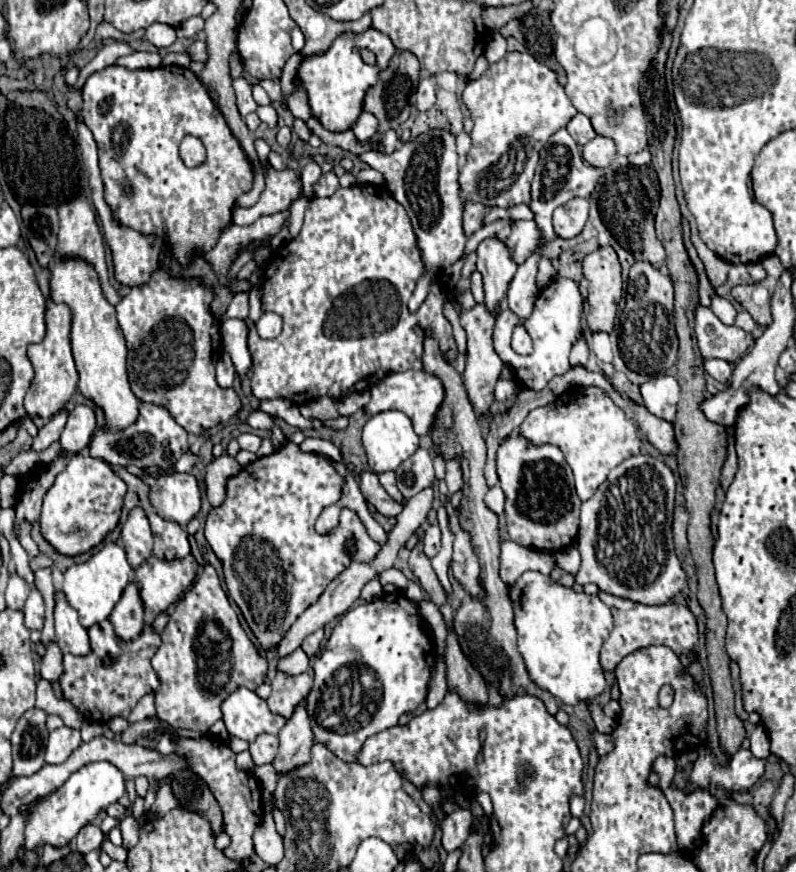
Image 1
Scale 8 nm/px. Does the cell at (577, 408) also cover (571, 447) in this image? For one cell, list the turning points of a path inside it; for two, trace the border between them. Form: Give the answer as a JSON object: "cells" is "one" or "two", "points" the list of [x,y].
{"cells":"one","points":[[574,428]]}

